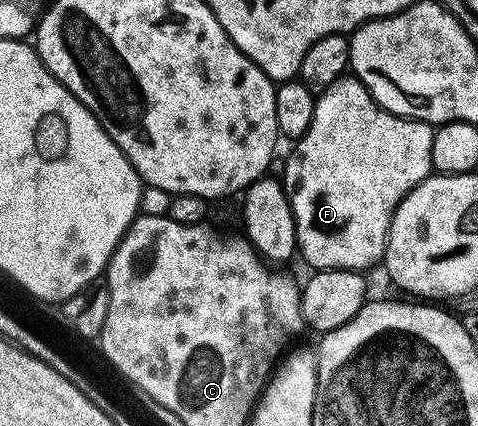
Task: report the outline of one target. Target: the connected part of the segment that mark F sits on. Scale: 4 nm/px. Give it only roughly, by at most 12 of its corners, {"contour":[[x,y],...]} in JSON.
{"contour":[[344,78],[290,189],[312,269],[366,273],[436,129]]}

